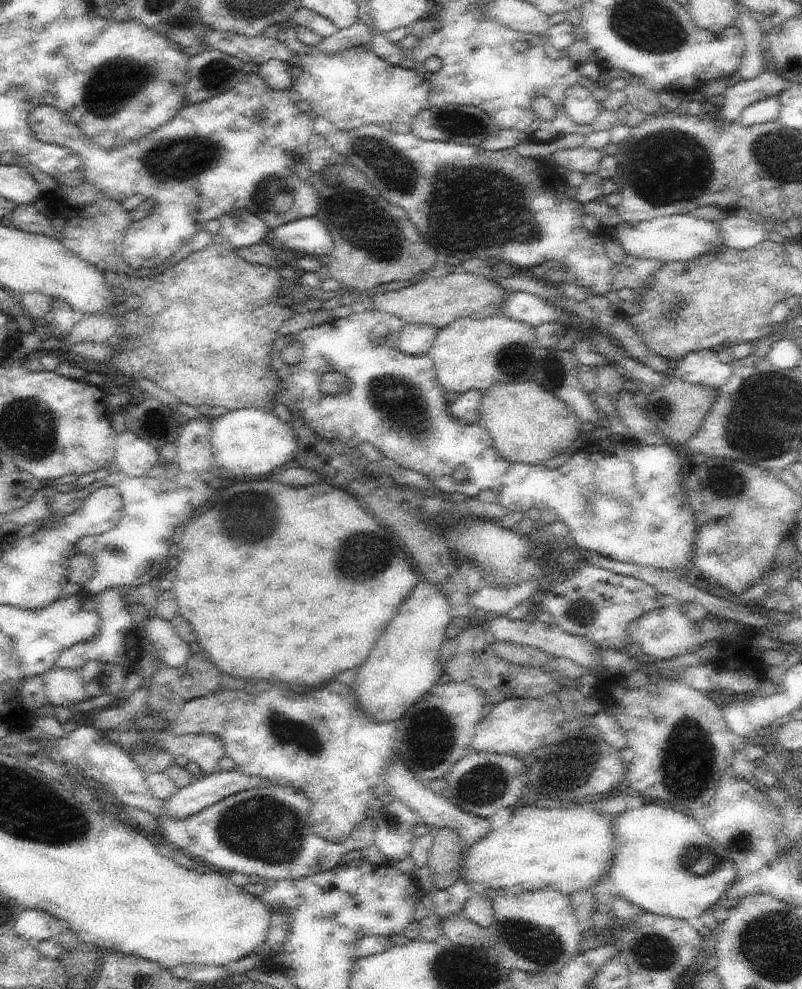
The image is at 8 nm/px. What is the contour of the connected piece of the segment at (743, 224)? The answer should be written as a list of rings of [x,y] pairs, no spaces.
[[[729,214],[718,222],[720,238],[724,245],[736,249],[746,250],[766,240],[768,233],[763,223]]]

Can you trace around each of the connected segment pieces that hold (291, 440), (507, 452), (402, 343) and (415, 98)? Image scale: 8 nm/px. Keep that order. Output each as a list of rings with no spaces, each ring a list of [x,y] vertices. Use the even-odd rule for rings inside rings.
[[[254,407],[228,411],[226,414],[215,419],[211,424],[209,439],[214,458],[217,462],[216,467],[228,470],[227,472],[234,474],[234,476],[246,476],[246,478],[268,476],[276,468],[284,468],[285,464],[292,460],[297,447],[297,438],[292,424],[282,422],[273,412]]]
[[[536,381],[496,383],[483,392],[480,425],[492,435],[500,456],[513,463],[545,464],[578,444],[583,420],[568,403]]]
[[[405,323],[398,335],[399,349],[407,355],[425,355],[435,343],[439,328],[433,324]]]
[[[369,47],[304,55],[300,68],[302,72],[291,89],[294,95],[311,106],[313,116],[324,117],[345,131],[370,123],[384,128],[400,122],[411,125],[413,118],[430,104],[432,85],[428,79],[411,65],[390,65]]]

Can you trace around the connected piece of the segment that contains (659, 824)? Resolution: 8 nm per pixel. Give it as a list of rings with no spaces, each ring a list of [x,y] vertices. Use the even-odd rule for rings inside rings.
[[[652,802],[626,809],[624,814],[615,816],[613,822],[616,848],[608,876],[616,894],[646,912],[682,920],[702,916],[702,912],[711,910],[711,906],[722,899],[724,892],[736,880],[736,865],[724,854],[723,848],[706,834],[700,815],[673,811],[666,804]]]

